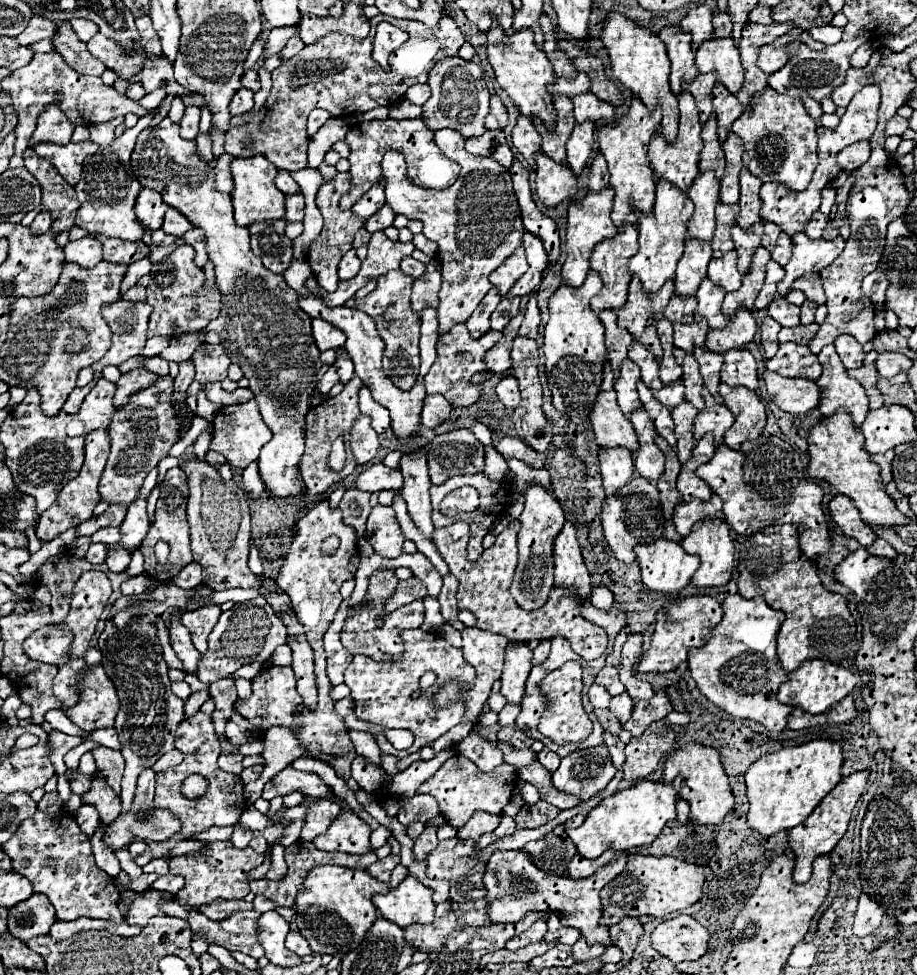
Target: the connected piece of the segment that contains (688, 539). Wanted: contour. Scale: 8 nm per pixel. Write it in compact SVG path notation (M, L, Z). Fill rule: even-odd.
M704 518L702 522L696 522L682 540L682 548L688 554L700 556L700 568L692 578L694 586L710 588L728 584L734 568L734 544L724 520Z

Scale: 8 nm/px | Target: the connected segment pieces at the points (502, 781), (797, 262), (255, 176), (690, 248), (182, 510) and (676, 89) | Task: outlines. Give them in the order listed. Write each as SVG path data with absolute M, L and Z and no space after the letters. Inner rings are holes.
M454 754L432 778L428 778L418 788L418 794L432 794L438 800L440 814L448 820L448 824L454 828L462 828L468 822L468 818L478 810L484 810L490 814L502 814L504 806L512 798L516 782L518 782L518 772L510 764L502 764L496 770L484 774L466 756Z
M794 234L792 236L792 258L788 260L788 264L784 266L784 278L782 282L778 282L778 292L782 296L788 294L790 284L806 274L806 272L820 272L822 268L830 266L840 252L844 250L844 238L836 236L832 242L818 238L818 240L810 240L806 238L806 234Z
M262 156L234 158L232 176L234 176L234 192L232 192L234 220L238 226L252 226L254 222L284 218L284 194L274 186L276 166L272 162L268 162Z
M694 238L686 240L686 250L678 262L674 276L678 296L694 296L700 282L706 278L706 268L710 260L712 248L708 242L694 242Z
M179 467L168 470L162 486L160 486L160 498L156 504L156 522L150 526L146 538L140 544L140 552L144 554L144 572L160 582L166 582L172 578L174 572L182 570L186 564L192 562L192 554L190 554L190 528L188 528L188 520L186 520L186 502L188 502L189 489L184 471ZM156 542L166 542L170 546L170 554L166 564L160 564L154 556L154 546Z
M668 26L668 28L662 28L658 36L668 48L668 58L672 62L670 86L672 86L672 92L678 96L682 88L700 74L694 62L690 34L686 34L680 26Z

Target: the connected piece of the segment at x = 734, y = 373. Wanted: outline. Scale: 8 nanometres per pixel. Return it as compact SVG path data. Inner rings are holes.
M728 350L724 352L724 364L720 378L724 384L736 388L746 386L750 390L758 388L758 372L756 372L756 360L748 350Z

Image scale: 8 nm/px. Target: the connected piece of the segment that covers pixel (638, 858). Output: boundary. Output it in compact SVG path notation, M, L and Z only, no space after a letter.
M634 854L628 860L628 866L622 874L618 874L604 890L602 890L602 904L604 904L604 914L602 914L602 924L604 926L614 926L626 916L656 916L664 918L668 914L680 912L696 904L702 896L702 886L704 886L706 874L704 866L682 862L672 856L644 856L644 854Z

